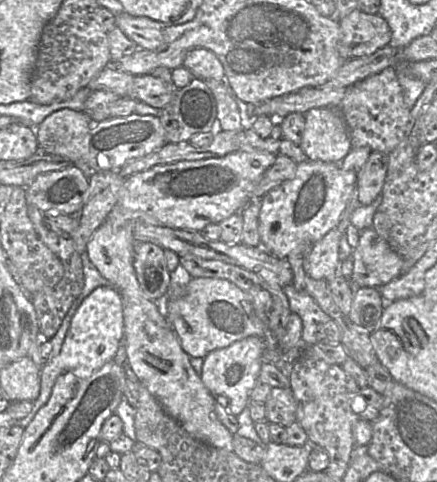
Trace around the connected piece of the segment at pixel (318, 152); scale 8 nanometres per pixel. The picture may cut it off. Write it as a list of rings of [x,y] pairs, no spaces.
[[[312,108],[304,113],[305,128],[299,144],[308,161],[340,163],[350,152],[351,139],[337,108]]]

